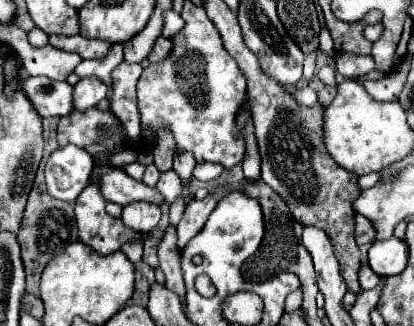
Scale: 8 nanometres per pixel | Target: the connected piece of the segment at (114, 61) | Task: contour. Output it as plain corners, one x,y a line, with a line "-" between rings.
114,44
106,58
102,58
102,60
92,60
92,62
90,62
90,60
82,60
82,62
76,66
74,74
76,74
78,78
96,76
96,78
104,80
104,84
108,86
108,96
106,96
106,98
112,100
112,72
122,64
122,60
124,60
124,56
122,56
122,44

